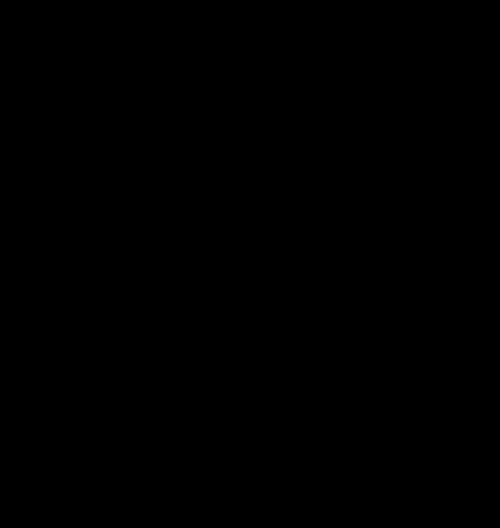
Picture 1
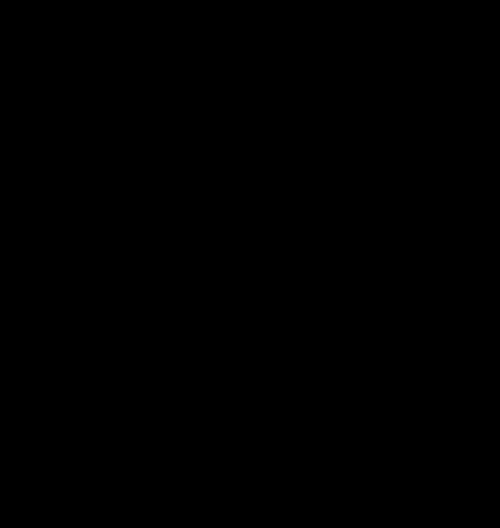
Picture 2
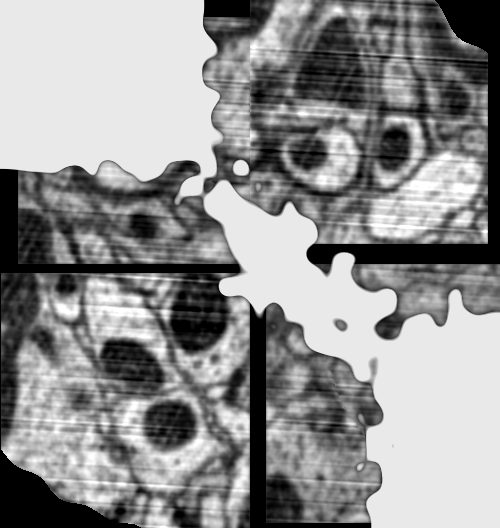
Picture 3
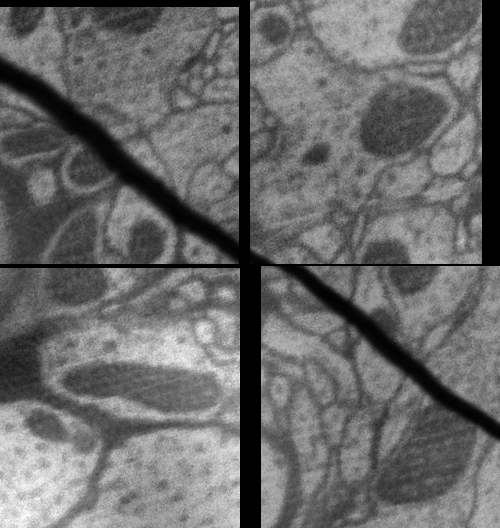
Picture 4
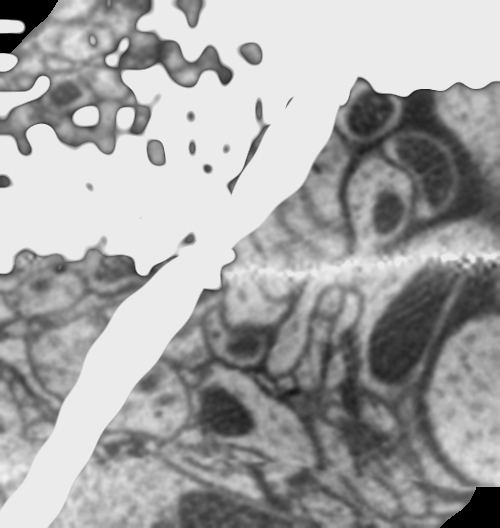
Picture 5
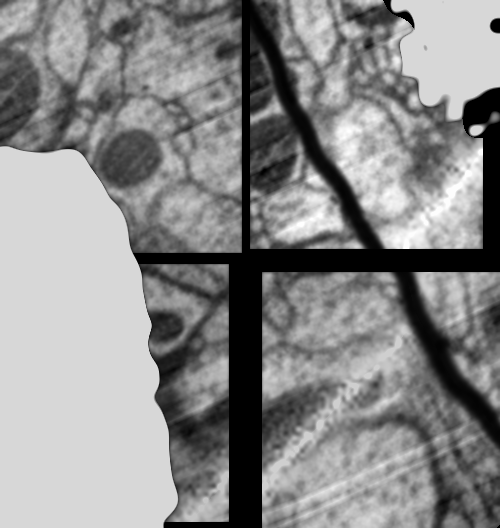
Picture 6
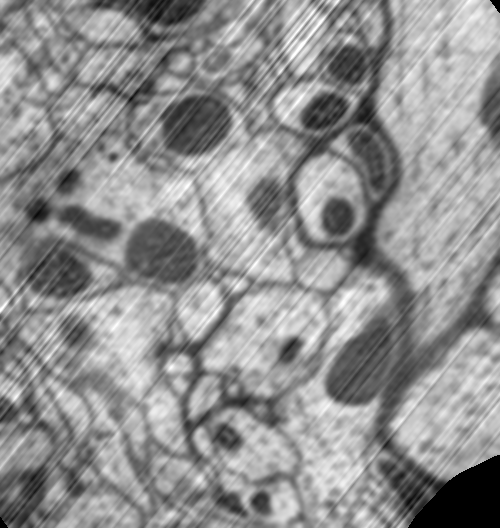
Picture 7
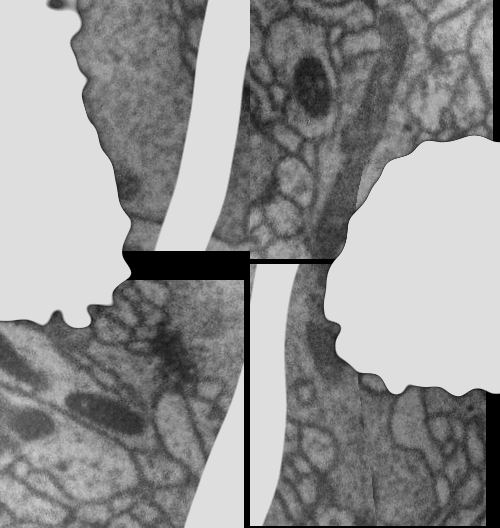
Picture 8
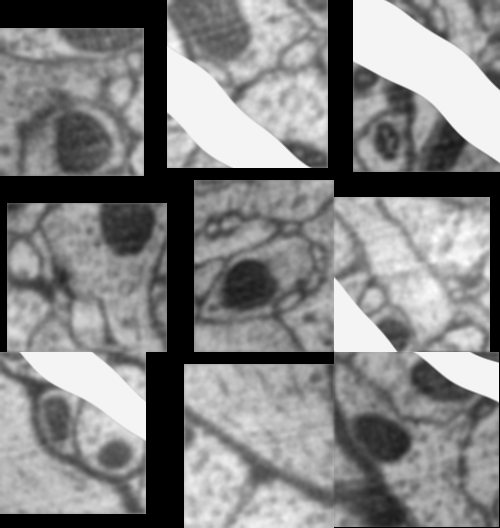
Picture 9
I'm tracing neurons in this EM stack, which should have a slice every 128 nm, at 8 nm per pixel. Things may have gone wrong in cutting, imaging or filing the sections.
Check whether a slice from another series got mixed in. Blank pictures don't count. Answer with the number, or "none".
8

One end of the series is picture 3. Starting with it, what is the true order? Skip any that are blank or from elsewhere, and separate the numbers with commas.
3, 4, 5, 6, 7, 9

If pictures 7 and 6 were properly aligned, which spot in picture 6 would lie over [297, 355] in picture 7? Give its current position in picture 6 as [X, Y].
[350, 339]

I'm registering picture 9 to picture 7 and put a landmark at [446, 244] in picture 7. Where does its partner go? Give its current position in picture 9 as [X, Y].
[250, 387]

